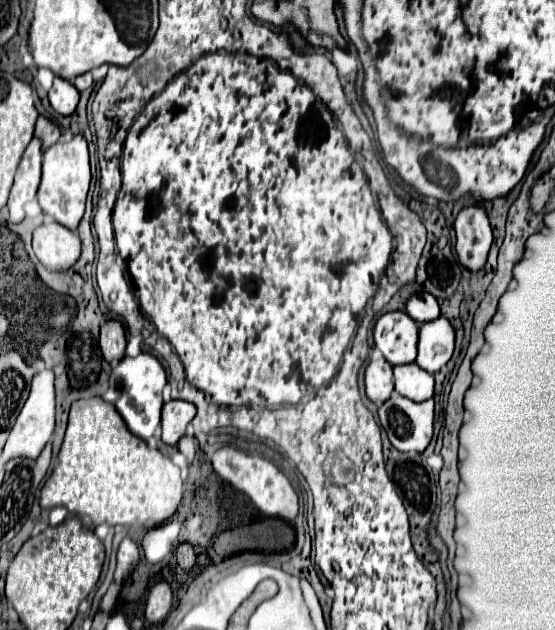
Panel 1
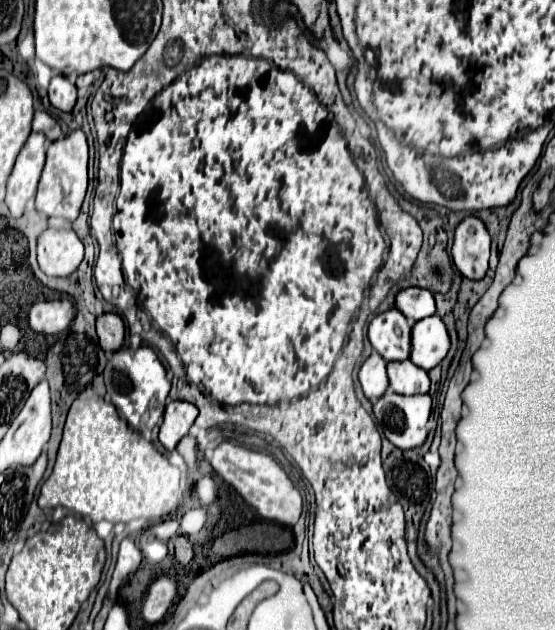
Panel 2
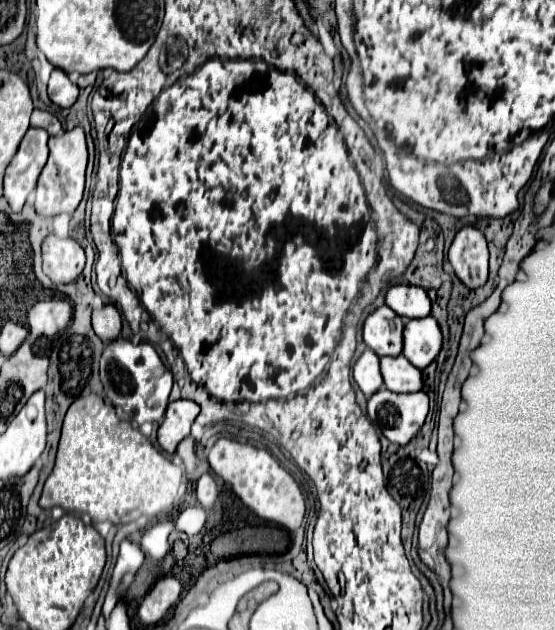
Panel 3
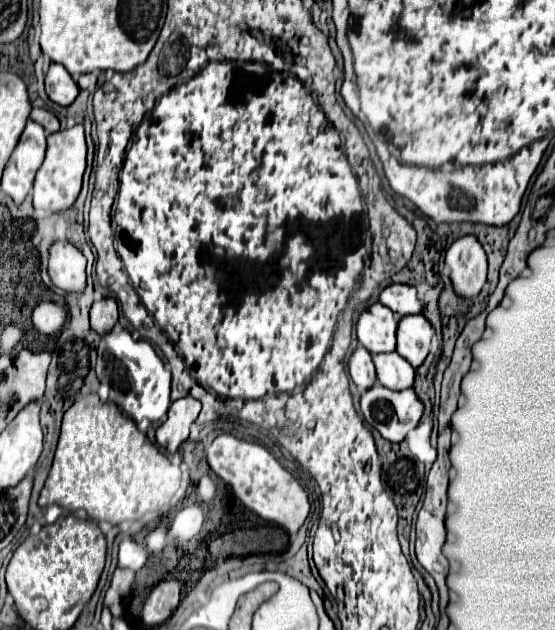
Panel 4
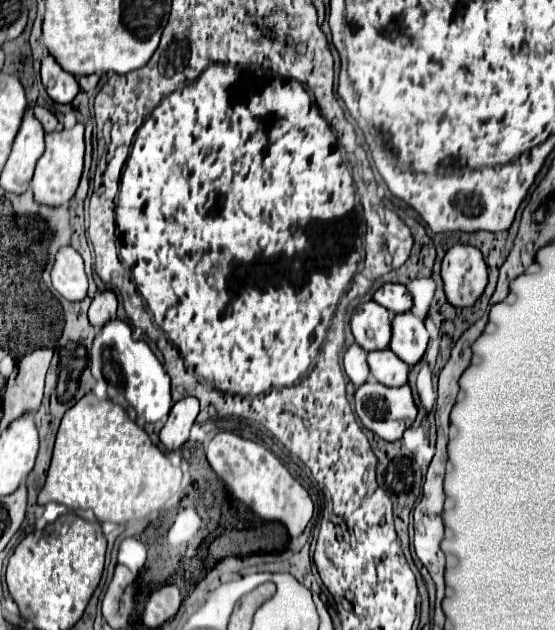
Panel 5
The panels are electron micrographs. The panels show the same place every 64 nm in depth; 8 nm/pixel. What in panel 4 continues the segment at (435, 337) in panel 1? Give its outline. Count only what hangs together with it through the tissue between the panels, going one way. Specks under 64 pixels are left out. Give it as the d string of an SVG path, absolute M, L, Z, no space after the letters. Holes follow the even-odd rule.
M422 314L402 316L396 332L396 352L418 368L430 352L432 326Z

